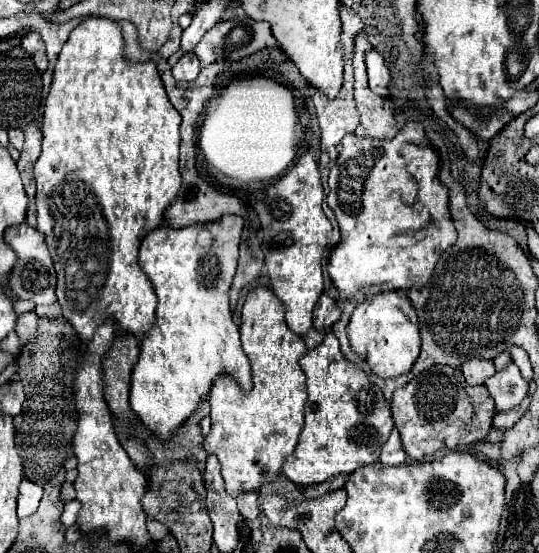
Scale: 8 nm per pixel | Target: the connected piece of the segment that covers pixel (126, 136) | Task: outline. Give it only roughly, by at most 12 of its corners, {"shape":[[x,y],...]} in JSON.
{"shape":[[121,28],[55,64],[35,162],[63,318],[139,340],[181,114]]}

